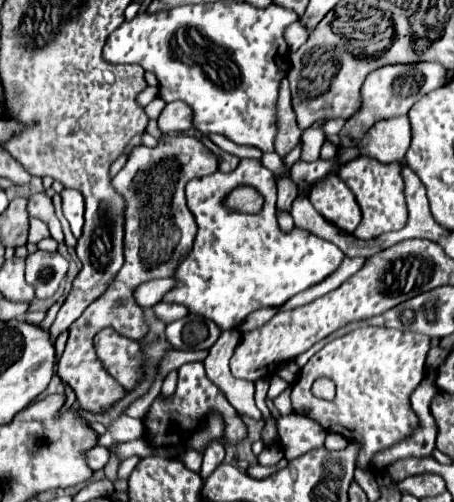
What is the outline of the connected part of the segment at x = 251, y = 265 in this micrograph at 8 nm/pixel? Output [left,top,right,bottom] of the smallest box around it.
[165,160,345,330]

